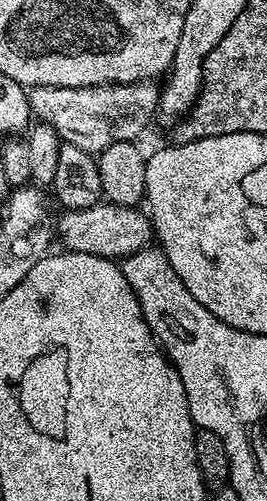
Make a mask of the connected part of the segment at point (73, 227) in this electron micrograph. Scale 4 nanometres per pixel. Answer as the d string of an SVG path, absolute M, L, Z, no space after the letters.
M99 201L94 207L79 211L63 210L61 214L58 227L56 223L56 239L68 251L121 261L132 253L147 250L154 239L154 225L149 214L137 206L121 207L109 201Z

